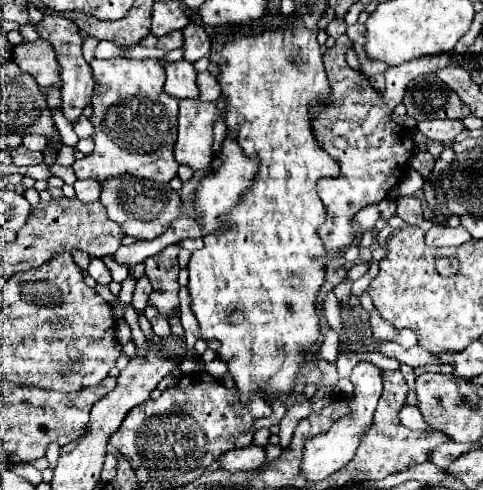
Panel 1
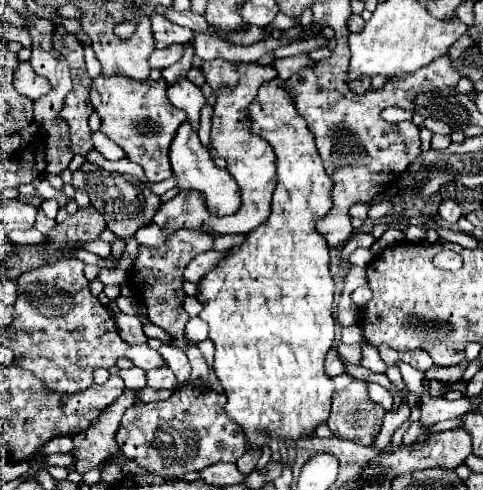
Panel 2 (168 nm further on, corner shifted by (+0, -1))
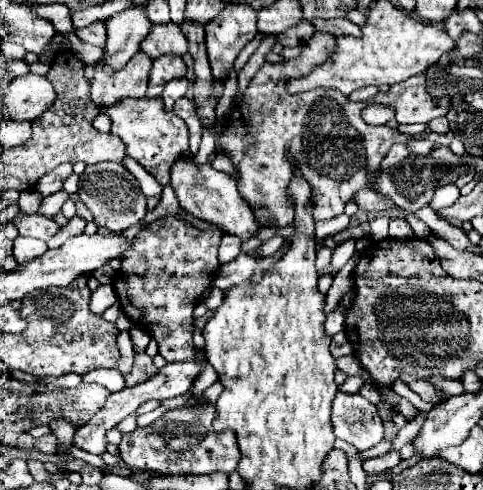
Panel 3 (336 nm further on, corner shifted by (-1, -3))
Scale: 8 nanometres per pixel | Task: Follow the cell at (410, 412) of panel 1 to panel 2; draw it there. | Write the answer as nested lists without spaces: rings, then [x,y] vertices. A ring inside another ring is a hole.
[[[369,384],[369,394],[371,394],[371,398],[373,398],[377,404],[381,404],[386,411],[393,410],[393,398],[391,398],[391,394],[387,392],[387,388],[383,388],[383,386],[379,386],[379,384]]]

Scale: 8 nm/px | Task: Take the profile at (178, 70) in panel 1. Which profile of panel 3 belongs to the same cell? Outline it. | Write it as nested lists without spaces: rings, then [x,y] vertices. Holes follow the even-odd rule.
[[[180,98],[174,106],[174,112],[186,122],[188,132],[190,132],[190,154],[196,156],[198,146],[200,146],[200,138],[202,138],[202,126],[200,126],[200,120],[196,114],[196,106],[190,98]]]

